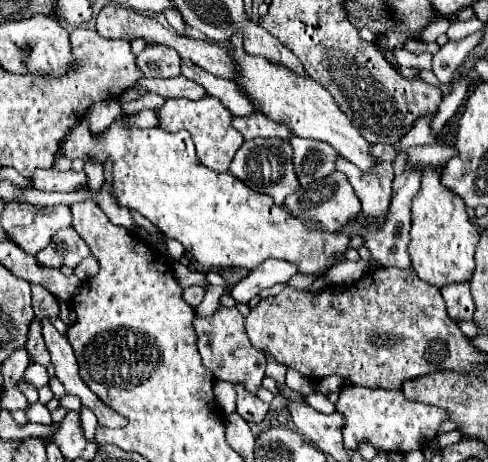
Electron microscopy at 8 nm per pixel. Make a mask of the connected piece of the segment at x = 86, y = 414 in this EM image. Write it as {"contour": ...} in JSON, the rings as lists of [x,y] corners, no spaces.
{"contour":[[[82,406],[80,419],[82,423],[82,428],[84,430],[84,435],[88,441],[93,441],[98,427],[98,421],[94,413],[85,406]]]}

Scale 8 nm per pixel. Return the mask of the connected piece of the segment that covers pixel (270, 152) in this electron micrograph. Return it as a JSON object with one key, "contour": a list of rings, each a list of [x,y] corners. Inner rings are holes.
{"contour":[[[272,138],[248,140],[236,152],[230,164],[230,170],[232,170],[232,176],[244,182],[250,190],[272,196],[276,206],[282,206],[284,198],[300,188],[294,166],[292,166],[292,146],[288,142],[272,142]]]}

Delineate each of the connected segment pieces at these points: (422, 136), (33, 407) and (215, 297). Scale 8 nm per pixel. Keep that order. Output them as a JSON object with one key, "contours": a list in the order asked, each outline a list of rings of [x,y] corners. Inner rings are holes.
{"contours":[[[[418,118],[416,126],[412,126],[412,130],[402,138],[402,142],[398,142],[396,146],[412,146],[412,144],[428,144],[428,142],[436,142],[434,136],[430,134],[430,122],[432,118]]],[[[30,404],[30,408],[26,410],[26,416],[30,422],[40,422],[40,424],[50,424],[50,412],[44,404]]],[[[210,286],[210,290],[206,290],[204,300],[202,300],[200,306],[196,308],[196,314],[200,314],[200,316],[212,316],[212,312],[220,308],[220,298],[222,298],[222,294],[224,294],[224,288],[220,288],[220,286]]]]}

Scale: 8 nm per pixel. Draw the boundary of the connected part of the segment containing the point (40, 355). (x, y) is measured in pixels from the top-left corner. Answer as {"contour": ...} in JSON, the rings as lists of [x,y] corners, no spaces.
{"contour":[[[34,320],[28,332],[28,342],[26,342],[26,352],[32,362],[46,366],[48,378],[54,378],[54,366],[48,358],[48,350],[44,346],[44,338],[40,338],[40,320]]]}

